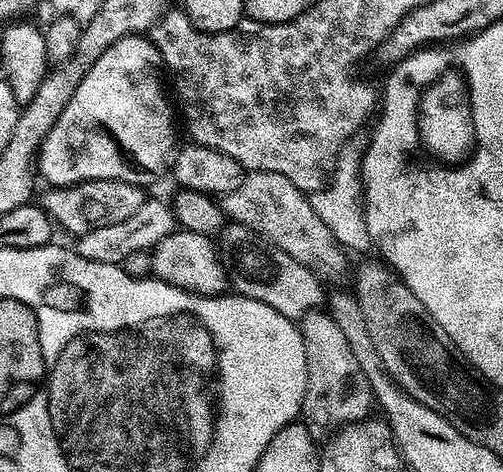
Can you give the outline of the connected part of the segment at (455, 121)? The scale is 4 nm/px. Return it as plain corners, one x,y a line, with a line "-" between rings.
451,71
440,73
424,89
419,100
421,104
417,107
417,123
422,147
441,159
438,161
453,166
464,163
474,153
477,145
466,79
460,73
458,75

